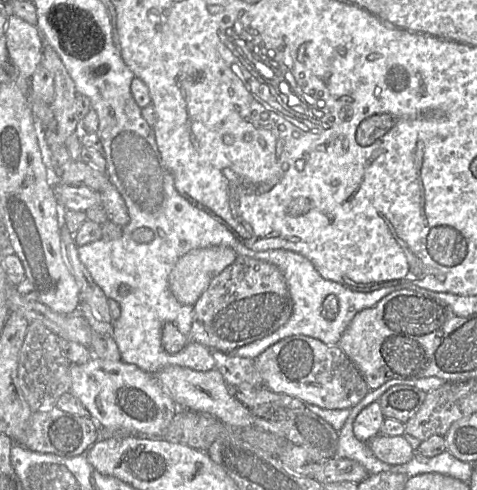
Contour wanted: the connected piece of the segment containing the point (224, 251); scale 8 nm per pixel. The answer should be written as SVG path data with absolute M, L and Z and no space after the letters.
M227 246L194 249L183 255L168 276L171 293L183 305L194 305L214 277L230 266L237 253Z

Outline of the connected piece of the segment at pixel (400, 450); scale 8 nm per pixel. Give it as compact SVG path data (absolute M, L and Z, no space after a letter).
M379 433L368 443L374 455L382 462L390 465L406 464L415 453L403 435L388 436Z

